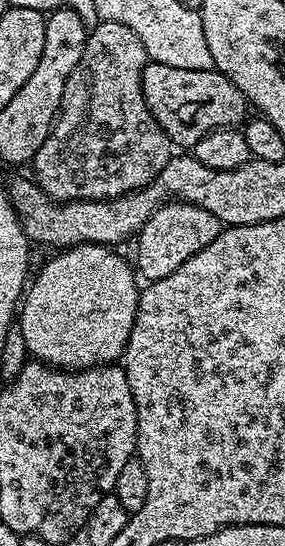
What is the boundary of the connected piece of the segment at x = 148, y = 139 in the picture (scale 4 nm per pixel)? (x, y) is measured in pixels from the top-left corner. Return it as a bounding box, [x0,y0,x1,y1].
[33,20,173,202]

